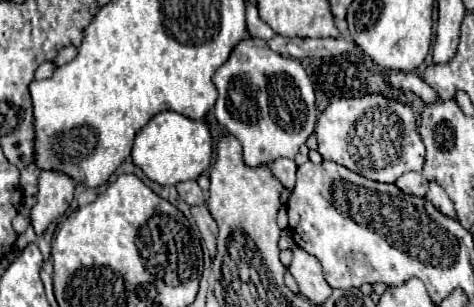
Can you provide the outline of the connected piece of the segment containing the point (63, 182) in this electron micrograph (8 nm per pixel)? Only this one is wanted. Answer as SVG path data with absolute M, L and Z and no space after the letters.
M44 169L38 181L38 203L32 207L30 219L36 235L42 235L46 227L66 213L74 197L74 181L66 173Z

